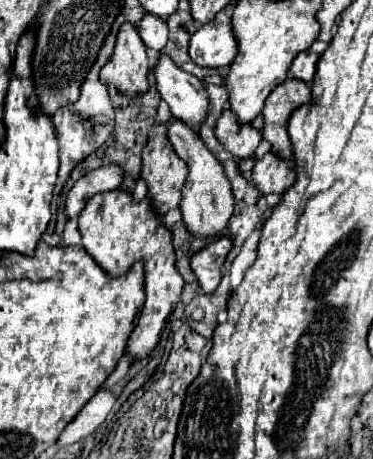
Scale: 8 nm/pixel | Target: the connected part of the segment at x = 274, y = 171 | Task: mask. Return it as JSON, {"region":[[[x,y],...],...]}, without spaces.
{"region":[[[267,152],[261,160],[255,160],[251,176],[261,194],[283,194],[295,180],[295,168],[291,160],[281,160]]]}

